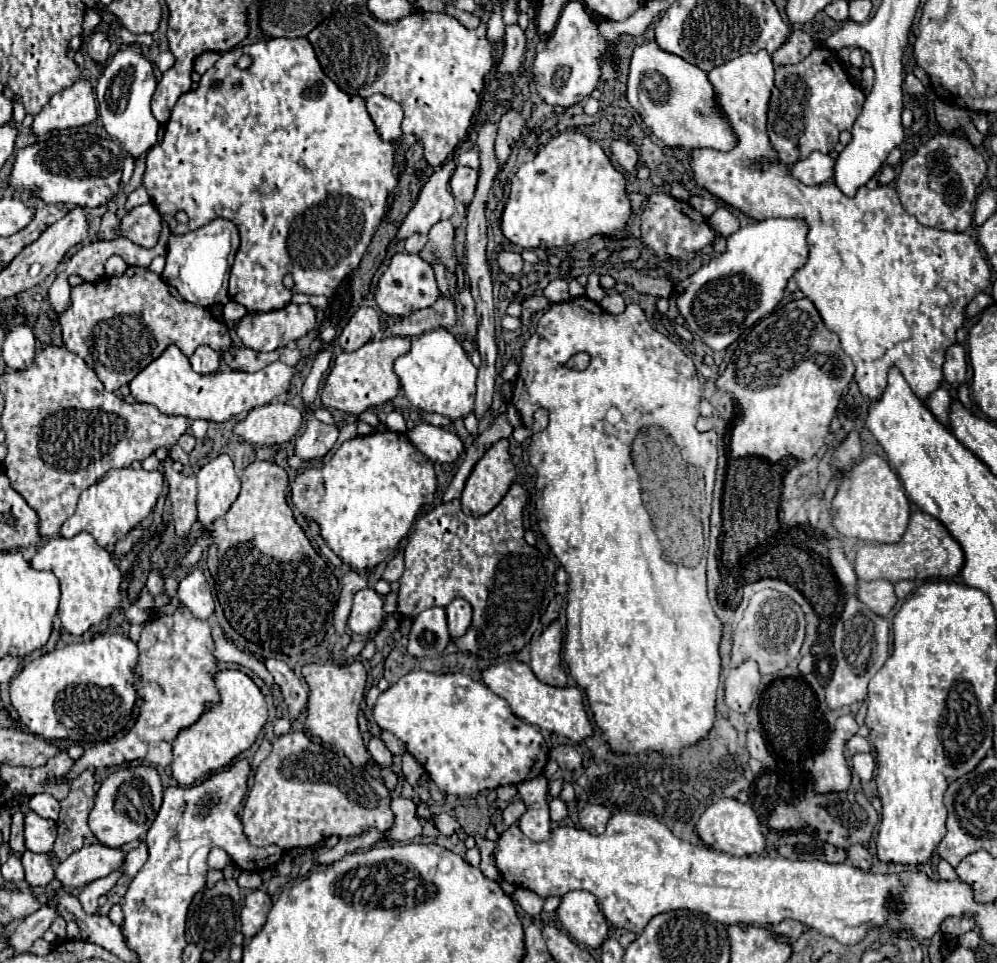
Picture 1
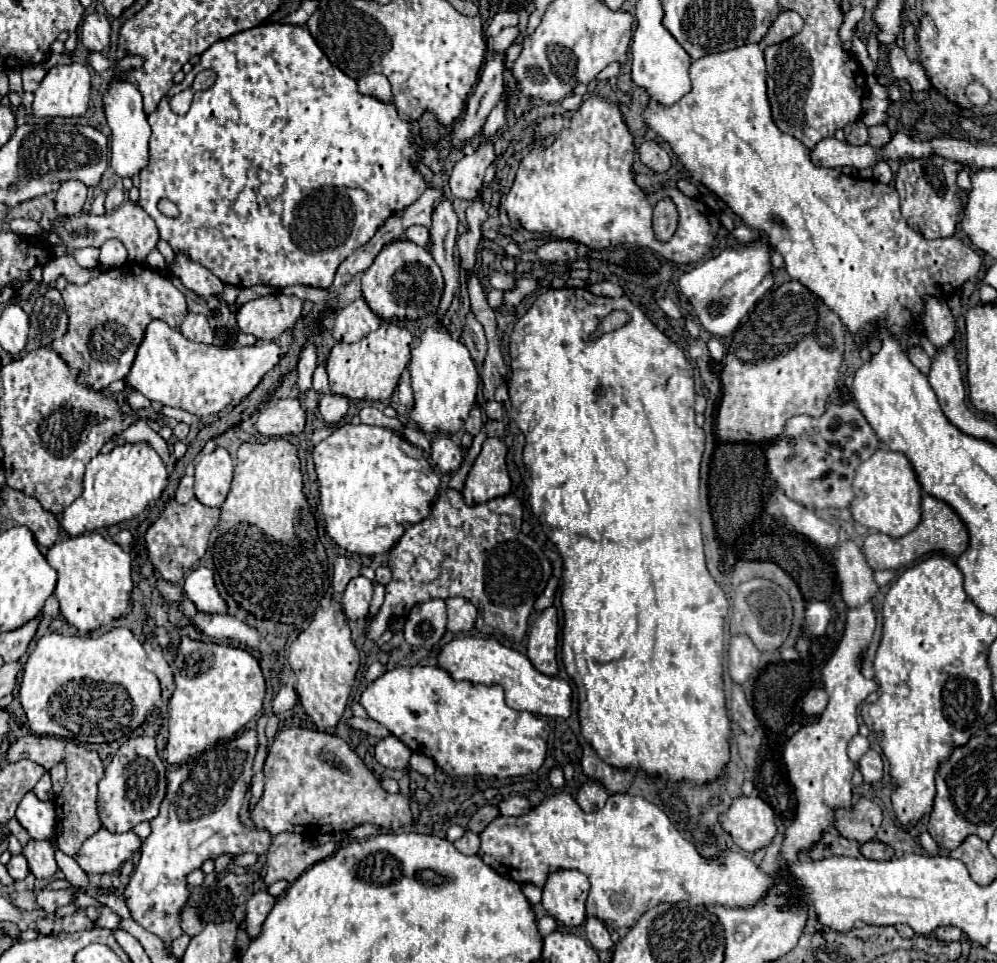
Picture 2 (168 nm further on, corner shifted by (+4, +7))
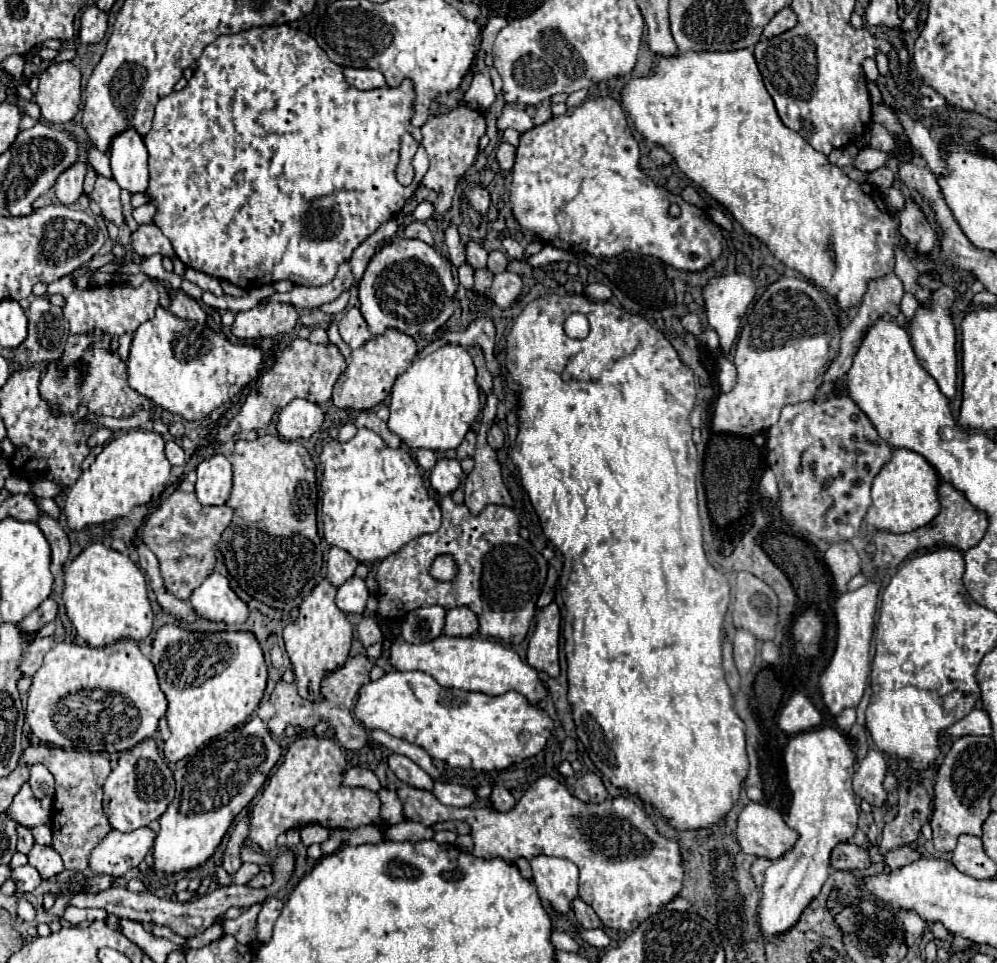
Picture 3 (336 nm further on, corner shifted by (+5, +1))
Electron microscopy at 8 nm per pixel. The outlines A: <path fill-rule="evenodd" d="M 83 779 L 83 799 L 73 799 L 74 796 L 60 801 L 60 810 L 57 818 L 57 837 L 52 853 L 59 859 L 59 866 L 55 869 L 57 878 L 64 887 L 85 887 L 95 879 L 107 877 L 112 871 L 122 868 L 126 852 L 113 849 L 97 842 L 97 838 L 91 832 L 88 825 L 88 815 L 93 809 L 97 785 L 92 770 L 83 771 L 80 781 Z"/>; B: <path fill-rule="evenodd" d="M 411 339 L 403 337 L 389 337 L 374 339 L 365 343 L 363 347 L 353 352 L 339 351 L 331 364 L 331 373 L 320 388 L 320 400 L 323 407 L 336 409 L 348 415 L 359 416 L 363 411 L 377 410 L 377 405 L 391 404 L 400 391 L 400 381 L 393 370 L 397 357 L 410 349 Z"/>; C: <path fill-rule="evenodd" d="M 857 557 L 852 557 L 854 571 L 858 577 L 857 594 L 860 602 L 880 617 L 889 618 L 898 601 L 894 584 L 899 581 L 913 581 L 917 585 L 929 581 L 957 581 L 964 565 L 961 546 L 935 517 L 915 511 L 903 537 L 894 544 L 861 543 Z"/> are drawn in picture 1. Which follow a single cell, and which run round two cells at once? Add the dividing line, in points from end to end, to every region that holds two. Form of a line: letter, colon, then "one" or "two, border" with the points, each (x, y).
A: two, border (97, 842), (92, 842), (75, 850), (60, 862)
B: one
C: two, border (858, 580), (885, 578), (894, 583)

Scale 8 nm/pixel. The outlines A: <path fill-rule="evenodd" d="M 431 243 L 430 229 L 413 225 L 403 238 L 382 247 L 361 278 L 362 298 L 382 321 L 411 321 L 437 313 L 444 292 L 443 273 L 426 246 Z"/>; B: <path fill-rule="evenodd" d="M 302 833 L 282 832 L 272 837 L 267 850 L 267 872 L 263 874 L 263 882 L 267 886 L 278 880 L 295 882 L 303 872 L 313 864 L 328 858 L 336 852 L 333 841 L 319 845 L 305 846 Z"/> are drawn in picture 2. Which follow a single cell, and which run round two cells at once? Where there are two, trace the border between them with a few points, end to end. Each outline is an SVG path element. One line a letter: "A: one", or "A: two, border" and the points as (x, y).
A: two, border (403, 238), (410, 239), (425, 247)
B: one

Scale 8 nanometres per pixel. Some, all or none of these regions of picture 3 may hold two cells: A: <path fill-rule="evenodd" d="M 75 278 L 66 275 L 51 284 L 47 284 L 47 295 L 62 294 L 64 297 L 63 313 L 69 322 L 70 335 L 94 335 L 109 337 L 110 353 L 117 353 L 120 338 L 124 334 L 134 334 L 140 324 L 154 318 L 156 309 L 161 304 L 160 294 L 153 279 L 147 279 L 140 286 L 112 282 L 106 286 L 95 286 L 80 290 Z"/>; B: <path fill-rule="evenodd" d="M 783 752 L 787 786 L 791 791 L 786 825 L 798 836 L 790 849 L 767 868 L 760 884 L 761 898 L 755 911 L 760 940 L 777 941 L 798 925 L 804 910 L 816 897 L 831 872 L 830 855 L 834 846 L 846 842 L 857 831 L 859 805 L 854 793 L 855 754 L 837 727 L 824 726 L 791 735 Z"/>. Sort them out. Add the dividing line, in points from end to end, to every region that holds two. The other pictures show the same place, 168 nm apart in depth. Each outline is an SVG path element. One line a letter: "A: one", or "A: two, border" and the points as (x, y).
A: one
B: one

